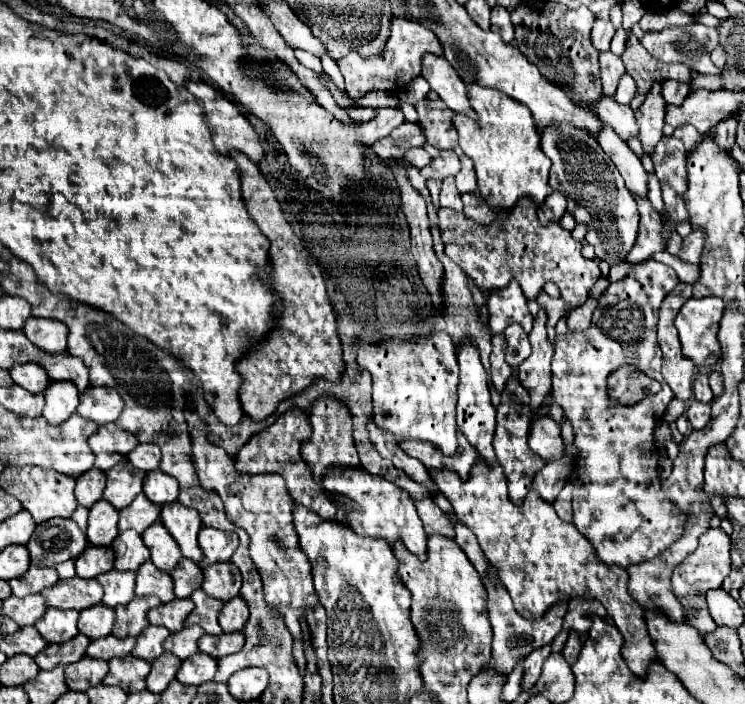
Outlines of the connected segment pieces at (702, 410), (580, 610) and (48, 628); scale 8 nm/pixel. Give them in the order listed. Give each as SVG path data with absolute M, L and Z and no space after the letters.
M692 402L690 408L688 408L688 412L686 412L686 416L688 416L690 426L692 426L694 430L700 430L700 428L704 428L704 426L708 424L708 420L710 420L710 404Z
M570 600L568 602L568 612L564 616L564 624L562 624L562 630L560 634L552 640L552 648L554 652L562 652L566 640L568 640L569 633L575 631L579 635L588 632L590 627L588 627L588 618L590 616L600 616L600 618L606 618L606 610L594 602L594 600Z
M48 608L46 614L34 626L44 636L46 642L62 644L78 634L76 622L78 622L78 612Z

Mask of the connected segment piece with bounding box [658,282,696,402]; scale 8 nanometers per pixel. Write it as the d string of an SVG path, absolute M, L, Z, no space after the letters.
M680 282L674 288L674 292L670 292L664 298L664 304L660 308L660 320L658 320L658 344L662 350L662 378L672 388L674 398L684 402L692 398L692 382L694 382L696 366L692 364L692 360L686 360L680 352L680 340L674 328L674 316L678 314L678 308L682 308L682 304L690 298L692 298L692 286Z

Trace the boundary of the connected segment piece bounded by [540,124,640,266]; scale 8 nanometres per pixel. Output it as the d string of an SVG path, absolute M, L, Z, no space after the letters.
M562 124L560 128L544 130L540 146L542 146L544 154L552 160L550 188L562 192L568 198L566 212L574 216L576 224L586 224L586 228L588 228L586 242L596 248L596 258L608 262L610 266L618 264L618 262L626 262L626 252L630 252L630 248L634 246L634 240L638 236L640 214L638 214L638 208L636 208L636 200L626 190L620 172L614 168L614 162L606 156L606 152L602 152L600 144L594 140L594 136L572 128L570 124Z

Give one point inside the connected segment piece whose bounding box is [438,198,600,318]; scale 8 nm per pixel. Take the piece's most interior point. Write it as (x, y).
(520, 248)

